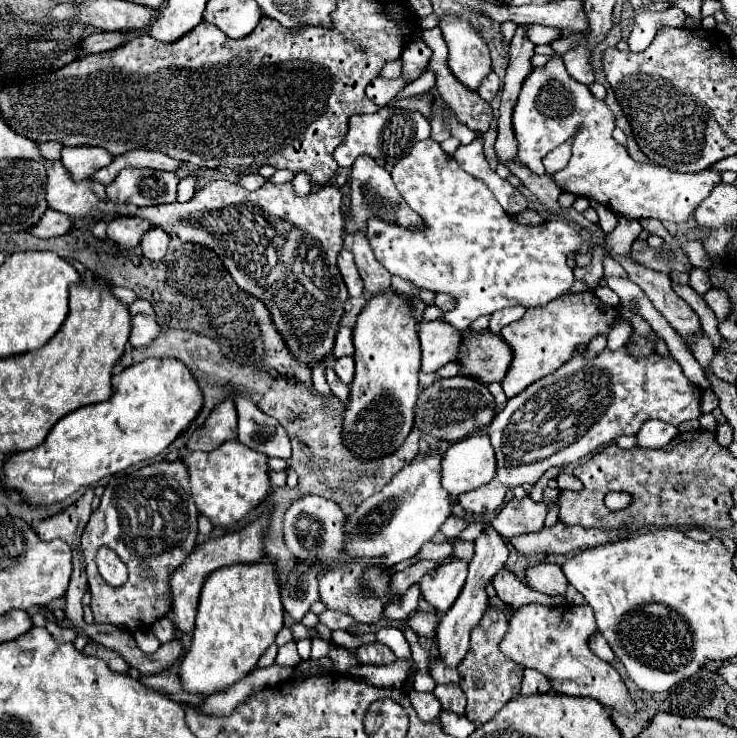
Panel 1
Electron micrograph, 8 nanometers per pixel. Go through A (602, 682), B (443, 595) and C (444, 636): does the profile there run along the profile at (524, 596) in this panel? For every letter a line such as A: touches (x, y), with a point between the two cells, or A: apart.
A: touches (541, 604)
B: apart
C: touches (496, 572)

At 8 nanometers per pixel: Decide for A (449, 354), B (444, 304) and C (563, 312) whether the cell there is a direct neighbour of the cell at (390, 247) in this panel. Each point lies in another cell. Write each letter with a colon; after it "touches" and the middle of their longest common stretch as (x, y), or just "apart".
A: touches (452, 324)
B: touches (452, 297)
C: touches (545, 305)

